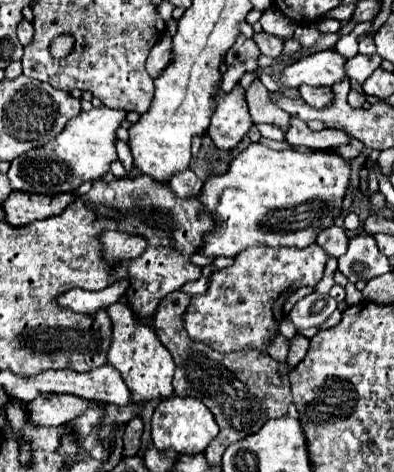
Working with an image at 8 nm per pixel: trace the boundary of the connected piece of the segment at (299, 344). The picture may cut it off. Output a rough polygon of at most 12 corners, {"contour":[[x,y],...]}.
{"contour":[[296,334],[291,340],[286,362],[289,370],[303,360],[308,338]]}

